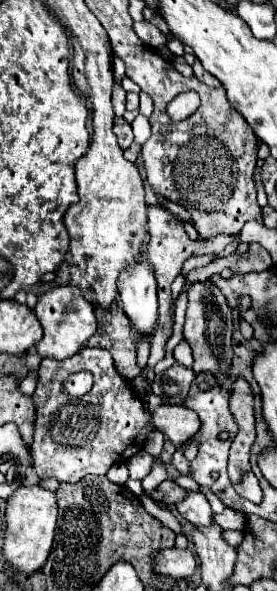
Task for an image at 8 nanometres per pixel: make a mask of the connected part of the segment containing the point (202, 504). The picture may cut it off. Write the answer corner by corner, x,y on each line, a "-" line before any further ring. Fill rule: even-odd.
188,491
186,499
180,501
176,507
178,507
180,515
186,521
190,521
194,527
208,527
214,521
214,513
210,509
210,503
202,493

